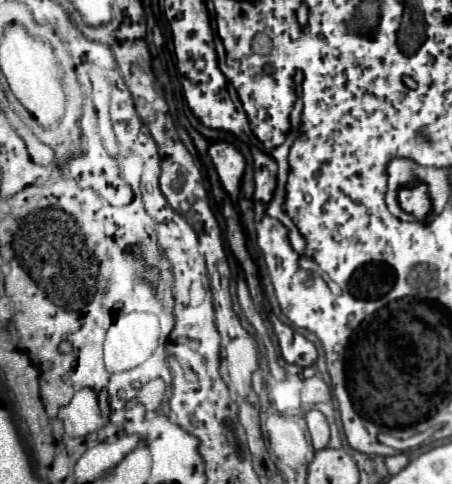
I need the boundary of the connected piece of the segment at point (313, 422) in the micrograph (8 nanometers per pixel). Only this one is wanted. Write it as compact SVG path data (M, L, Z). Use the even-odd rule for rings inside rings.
M312 409L306 413L306 423L308 423L308 431L310 431L310 437L312 437L312 445L316 451L324 449L330 441L330 427L328 427L328 421L326 417Z

